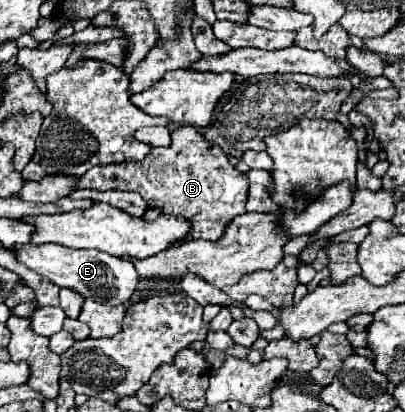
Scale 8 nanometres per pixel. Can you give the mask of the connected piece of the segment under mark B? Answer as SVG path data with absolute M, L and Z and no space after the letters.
M179 126L171 132L171 146L167 148L151 148L151 154L147 154L141 162L121 162L111 166L95 166L87 174L83 174L77 180L77 188L91 188L91 190L127 190L127 192L139 192L143 200L147 202L147 208L161 208L161 214L165 216L181 216L191 224L191 230L187 234L187 240L205 238L209 241L217 241L221 238L227 222L231 218L245 212L247 202L247 186L249 180L245 174L237 172L235 166L229 162L227 154L217 146L203 138L203 134L193 126Z

